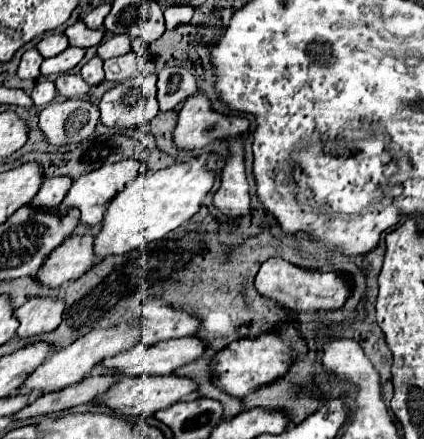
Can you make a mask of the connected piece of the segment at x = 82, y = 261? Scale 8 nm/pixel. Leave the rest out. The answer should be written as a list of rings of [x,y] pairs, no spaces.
[[[69,237],[43,261],[37,271],[37,281],[49,289],[57,289],[71,279],[79,279],[95,263],[93,237]]]

